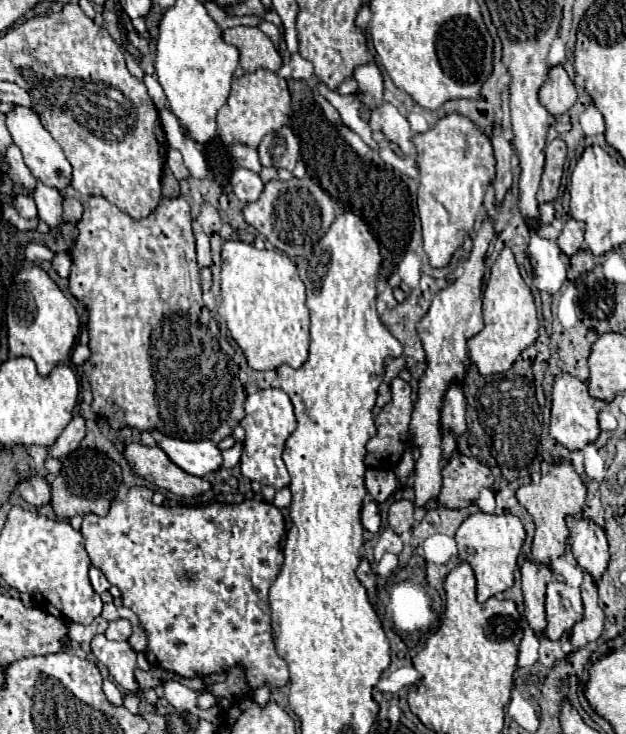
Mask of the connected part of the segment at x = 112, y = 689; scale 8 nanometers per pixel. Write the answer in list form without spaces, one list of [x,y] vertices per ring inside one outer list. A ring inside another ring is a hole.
[[[104,679],[104,693],[106,693],[106,699],[108,699],[114,707],[120,707],[120,705],[122,705],[122,693],[118,691],[118,687],[116,687],[110,679]]]

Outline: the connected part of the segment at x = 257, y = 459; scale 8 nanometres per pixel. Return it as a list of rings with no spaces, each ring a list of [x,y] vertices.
[[[262,389],[246,399],[246,417],[240,421],[240,425],[246,431],[244,439],[244,451],[240,457],[240,469],[242,475],[258,481],[262,485],[264,501],[272,501],[274,493],[290,483],[290,475],[286,471],[286,465],[282,463],[282,449],[290,433],[296,429],[296,417],[290,397],[282,389]]]

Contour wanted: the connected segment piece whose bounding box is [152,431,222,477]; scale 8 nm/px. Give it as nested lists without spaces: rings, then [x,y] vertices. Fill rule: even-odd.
[[[152,431],[152,437],[180,469],[194,477],[214,473],[222,465],[222,453],[212,441],[180,441],[158,431]]]

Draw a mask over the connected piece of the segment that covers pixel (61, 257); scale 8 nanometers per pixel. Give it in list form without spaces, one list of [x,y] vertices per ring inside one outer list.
[[[68,251],[56,253],[54,259],[52,259],[54,271],[56,271],[60,277],[64,277],[64,279],[70,275],[70,265],[72,265],[72,259],[70,259],[70,253],[68,253]]]

